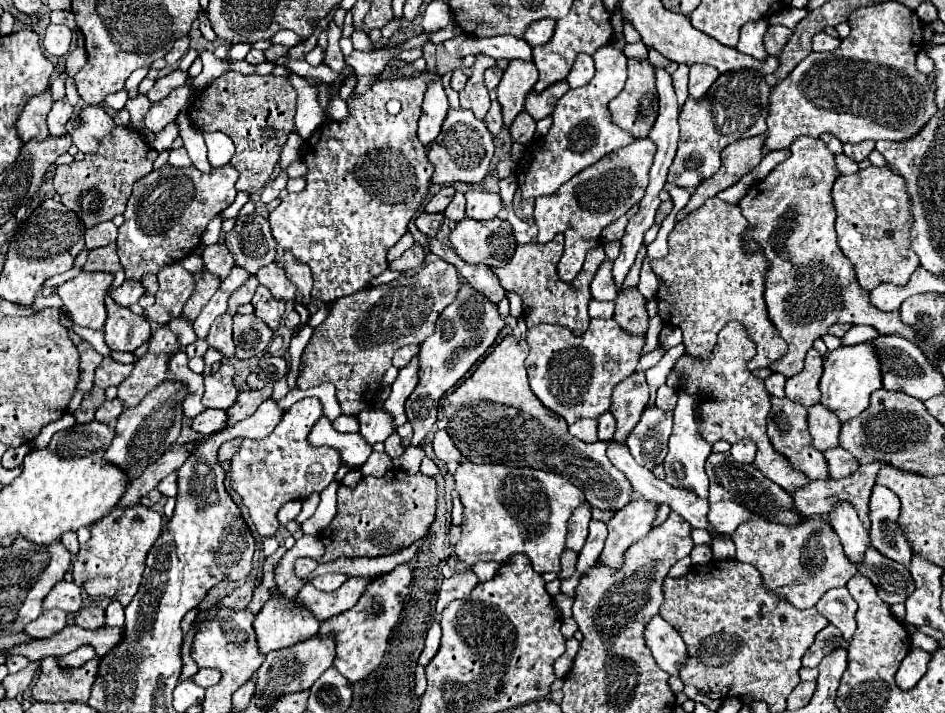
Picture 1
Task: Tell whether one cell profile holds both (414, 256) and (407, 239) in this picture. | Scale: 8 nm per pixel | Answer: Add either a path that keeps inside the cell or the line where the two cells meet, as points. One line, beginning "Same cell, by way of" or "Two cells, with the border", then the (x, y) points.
Two cells, with the border (389, 262), (399, 259), (404, 254), (404, 251), (410, 249), (410, 247), (412, 247), (412, 245), (414, 245), (415, 243)

